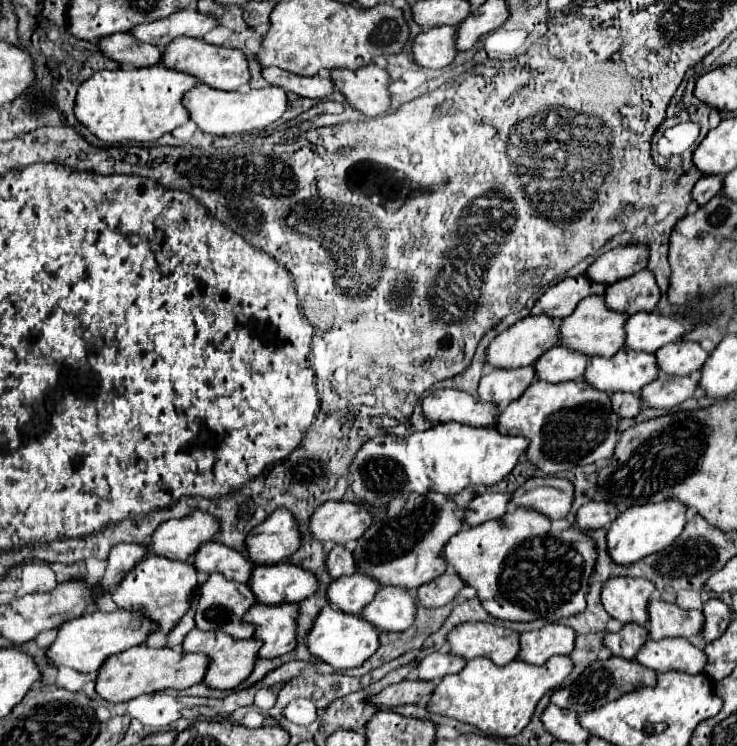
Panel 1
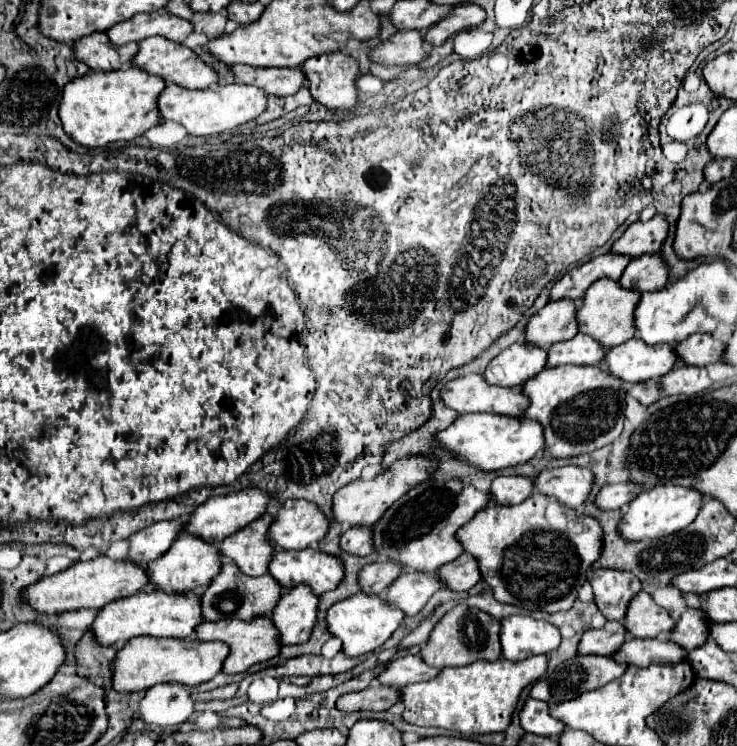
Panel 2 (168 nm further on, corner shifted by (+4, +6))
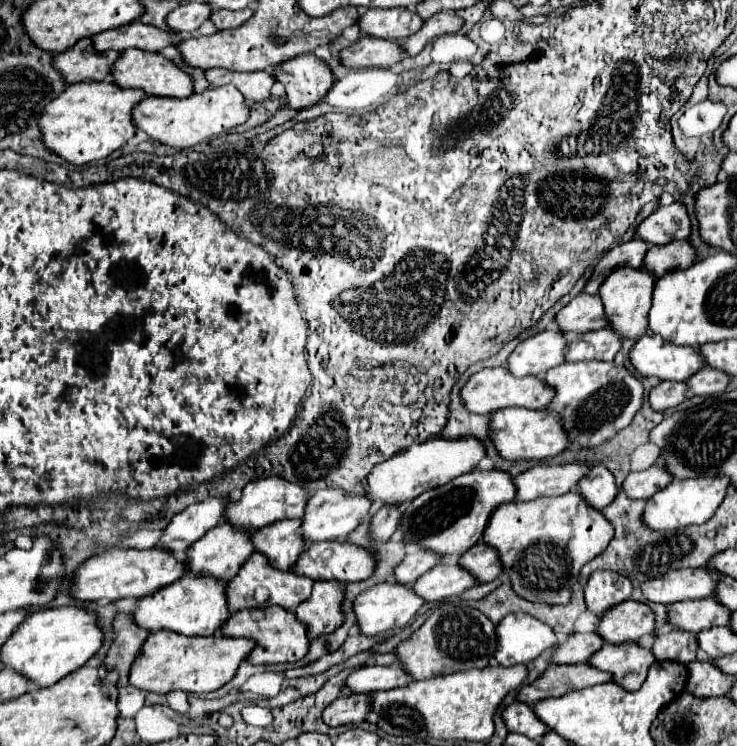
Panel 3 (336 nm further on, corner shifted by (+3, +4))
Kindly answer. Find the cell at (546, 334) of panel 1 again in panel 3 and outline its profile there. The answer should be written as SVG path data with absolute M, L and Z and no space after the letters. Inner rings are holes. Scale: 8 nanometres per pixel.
M589 294L575 296L567 306L563 306L557 312L555 322L559 326L559 332L563 334L583 334L607 326L607 318L603 314L603 304L599 302L599 296Z

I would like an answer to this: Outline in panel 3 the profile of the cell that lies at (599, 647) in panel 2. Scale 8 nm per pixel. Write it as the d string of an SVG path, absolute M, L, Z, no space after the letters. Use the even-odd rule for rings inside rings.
M597 632L591 634L571 634L565 644L559 644L553 662L555 664L581 664L587 662L603 646L603 638Z

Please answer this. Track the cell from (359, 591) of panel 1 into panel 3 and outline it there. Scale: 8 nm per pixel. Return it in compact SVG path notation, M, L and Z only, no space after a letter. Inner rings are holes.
M423 550L409 552L403 558L403 562L393 570L393 582L397 582L397 584L411 584L421 574L431 570L437 562L439 562L439 558L435 558L433 554L423 554Z

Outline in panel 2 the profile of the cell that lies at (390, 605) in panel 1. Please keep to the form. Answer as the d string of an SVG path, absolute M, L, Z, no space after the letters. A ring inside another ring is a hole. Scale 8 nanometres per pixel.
M404 572L388 588L386 600L392 606L398 606L400 610L404 610L406 616L414 616L426 606L430 596L440 588L444 588L444 582L434 572L432 574L430 572Z

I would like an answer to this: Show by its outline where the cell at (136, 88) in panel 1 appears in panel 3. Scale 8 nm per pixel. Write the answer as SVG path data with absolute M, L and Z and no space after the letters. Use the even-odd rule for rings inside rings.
M115 82L69 84L65 92L47 106L43 118L39 120L43 142L49 150L55 150L61 158L77 166L107 158L111 152L119 150L129 138L135 136L137 128L131 120L131 110L143 98L143 90L127 90Z

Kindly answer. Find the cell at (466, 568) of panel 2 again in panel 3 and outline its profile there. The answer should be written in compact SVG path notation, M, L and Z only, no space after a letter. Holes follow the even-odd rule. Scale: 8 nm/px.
M481 542L475 544L471 550L467 550L467 554L459 558L459 566L463 566L465 570L471 570L477 582L491 582L501 574L499 558L495 558L495 550L491 550L489 546L483 546Z

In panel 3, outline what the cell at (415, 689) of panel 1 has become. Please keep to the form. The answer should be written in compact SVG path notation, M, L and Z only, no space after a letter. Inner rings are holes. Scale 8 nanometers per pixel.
M345 694L331 702L325 712L323 720L329 726L343 726L343 724L359 724L371 712L371 698L369 694Z

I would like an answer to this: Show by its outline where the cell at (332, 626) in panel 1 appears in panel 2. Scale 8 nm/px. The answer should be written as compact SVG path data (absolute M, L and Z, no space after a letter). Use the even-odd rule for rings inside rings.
M360 592L342 602L336 602L328 610L328 630L330 634L338 636L344 642L342 652L346 652L346 656L356 658L380 648L400 626L402 618L404 618L404 612L400 608L390 606L388 600L384 600L382 596L366 596L364 592Z

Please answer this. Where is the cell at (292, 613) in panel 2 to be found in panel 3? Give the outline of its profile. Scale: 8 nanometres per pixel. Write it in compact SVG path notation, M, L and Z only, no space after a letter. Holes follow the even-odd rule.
M315 582L311 596L297 606L295 616L307 626L309 640L329 634L343 624L343 588L345 584L341 582Z

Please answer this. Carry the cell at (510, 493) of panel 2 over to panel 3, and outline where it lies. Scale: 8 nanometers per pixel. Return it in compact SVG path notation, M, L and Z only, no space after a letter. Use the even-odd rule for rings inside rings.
M537 464L513 478L517 488L515 500L527 502L539 496L559 496L575 488L579 478L587 474L589 466L567 464L567 466L543 466Z

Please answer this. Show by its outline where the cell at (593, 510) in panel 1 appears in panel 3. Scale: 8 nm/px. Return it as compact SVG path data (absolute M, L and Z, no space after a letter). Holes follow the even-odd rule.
M651 466L643 472L631 472L623 482L623 490L633 500L647 500L651 498L651 494L667 486L669 480L671 476L667 474L667 470L659 470L659 466Z

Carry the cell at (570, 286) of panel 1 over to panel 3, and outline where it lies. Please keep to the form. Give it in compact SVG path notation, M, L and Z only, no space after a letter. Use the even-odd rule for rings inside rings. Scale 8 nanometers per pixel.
M633 238L625 244L619 244L615 248L611 248L609 252L605 252L605 256L599 260L599 264L593 270L593 276L589 278L589 282L585 284L583 292L585 294L597 294L601 282L615 270L615 268L623 268L623 266L631 266L631 268L641 268L643 266L643 258L645 252L649 250L649 246L645 242L641 242L639 238Z

